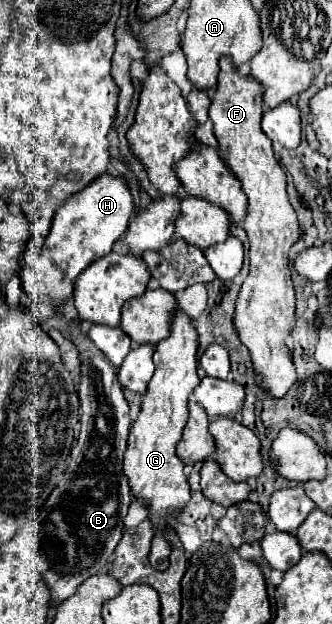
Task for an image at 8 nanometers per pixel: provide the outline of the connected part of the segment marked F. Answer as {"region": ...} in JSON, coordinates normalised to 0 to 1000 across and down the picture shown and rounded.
{"region":[[[663,93],[657,144],[633,167],[645,215],[663,228],[663,253],[729,292],[747,314],[747,343],[735,369],[753,385],[753,439],[723,462],[711,484],[705,522],[723,545],[747,554],[765,593],[795,603],[789,615],[819,635],[849,638],[892,612],[886,583],[861,554],[861,538],[886,522],[886,458],[873,446],[867,404],[904,381],[904,362],[861,311],[861,276],[825,250],[819,228],[789,215],[783,196],[795,183],[789,135],[759,122],[729,122],[693,93]]]}

